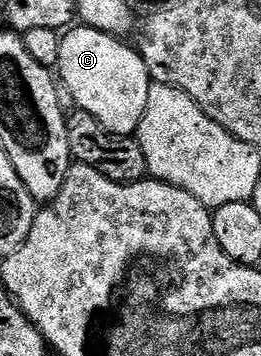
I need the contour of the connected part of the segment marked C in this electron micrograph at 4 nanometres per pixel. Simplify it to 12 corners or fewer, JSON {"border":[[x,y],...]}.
{"border":[[86,26],[57,76],[112,137],[135,136],[153,83],[132,45]]}

